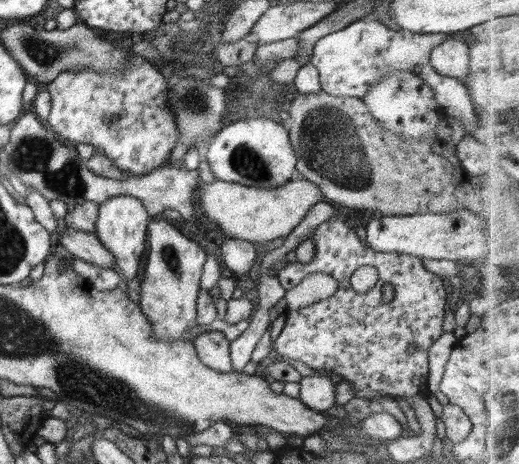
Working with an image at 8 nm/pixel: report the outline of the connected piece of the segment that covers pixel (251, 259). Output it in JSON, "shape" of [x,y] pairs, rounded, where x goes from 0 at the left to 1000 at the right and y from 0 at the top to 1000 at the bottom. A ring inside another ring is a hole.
{"shape":[[[437,515],[426,530],[426,567],[447,588],[468,593],[493,569],[493,539],[486,524],[462,515]]]}

